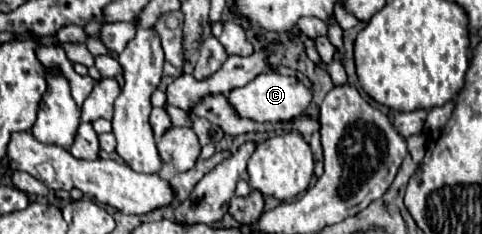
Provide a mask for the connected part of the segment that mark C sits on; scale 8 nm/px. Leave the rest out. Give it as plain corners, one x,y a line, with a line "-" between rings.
263,73
257,75
247,87
239,87
227,95
229,103
237,109
241,117
249,117
253,121
287,121
303,115
311,103
311,89
305,87
297,77
287,77
279,73

